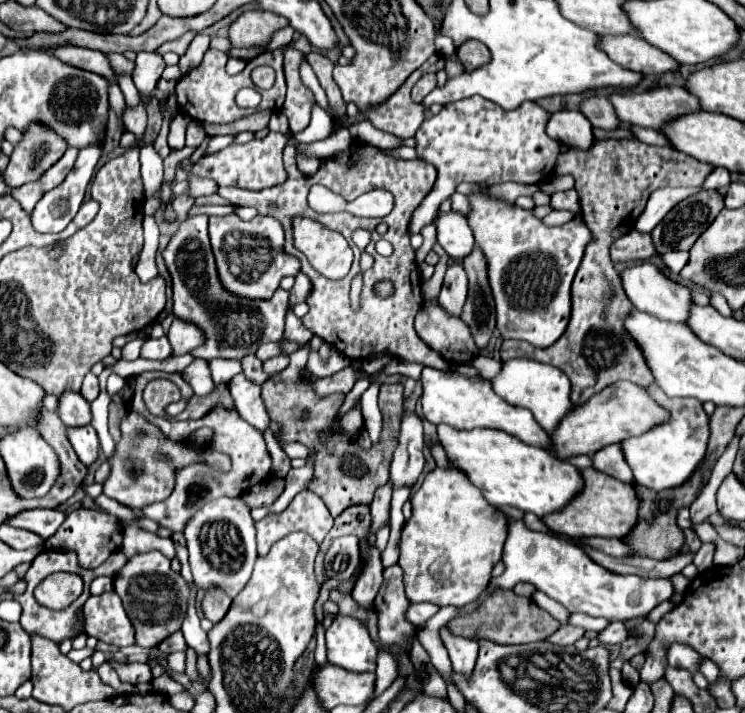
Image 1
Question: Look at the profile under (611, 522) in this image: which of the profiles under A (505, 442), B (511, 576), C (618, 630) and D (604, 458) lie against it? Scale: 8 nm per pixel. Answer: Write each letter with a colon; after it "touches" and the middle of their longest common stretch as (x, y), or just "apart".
A: touches (570, 499)
B: touches (562, 535)
C: apart
D: touches (611, 476)

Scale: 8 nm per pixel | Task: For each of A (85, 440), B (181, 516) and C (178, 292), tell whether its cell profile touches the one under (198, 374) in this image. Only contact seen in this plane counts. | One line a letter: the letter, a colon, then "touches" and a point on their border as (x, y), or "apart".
A: apart
B: touches (183, 378)
C: touches (202, 358)

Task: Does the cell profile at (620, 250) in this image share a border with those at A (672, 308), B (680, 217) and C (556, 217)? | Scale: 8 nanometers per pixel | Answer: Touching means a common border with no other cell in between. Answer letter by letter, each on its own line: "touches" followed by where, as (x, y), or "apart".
A: touches (641, 260)
B: touches (653, 243)
C: apart

